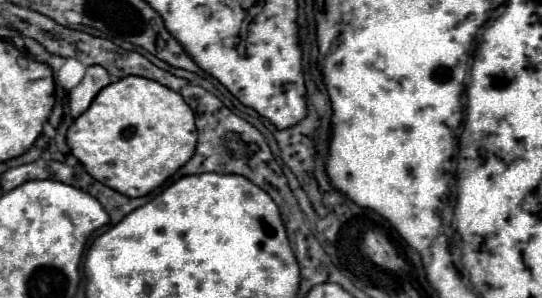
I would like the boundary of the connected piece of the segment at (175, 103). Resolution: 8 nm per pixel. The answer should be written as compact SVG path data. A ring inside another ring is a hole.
M142 76L120 78L100 90L96 102L92 102L92 106L74 120L66 134L72 154L84 164L88 174L92 174L92 178L98 182L104 182L108 188L114 188L130 198L150 194L162 186L178 168L182 168L196 150L196 138L198 132L194 126L194 112L182 100L182 96Z

